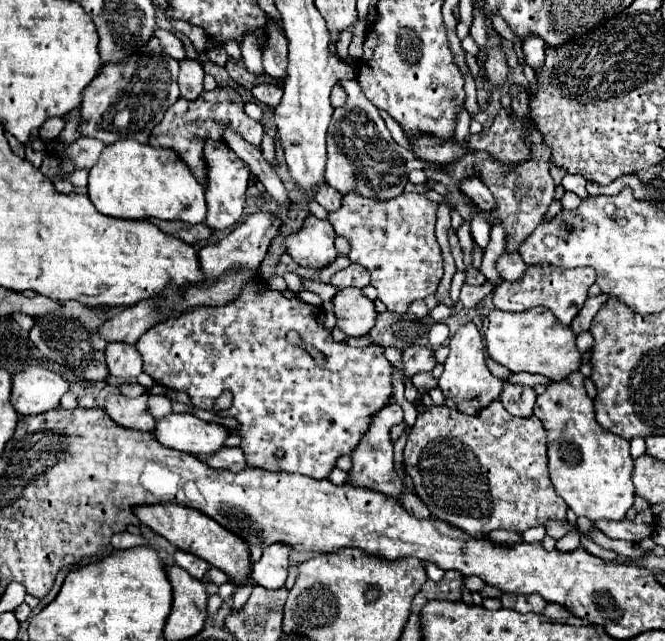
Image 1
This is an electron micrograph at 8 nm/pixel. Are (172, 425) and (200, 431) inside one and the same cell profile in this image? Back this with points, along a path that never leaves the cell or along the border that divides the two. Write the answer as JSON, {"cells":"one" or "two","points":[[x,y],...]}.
{"cells":"one","points":[[185,432]]}

